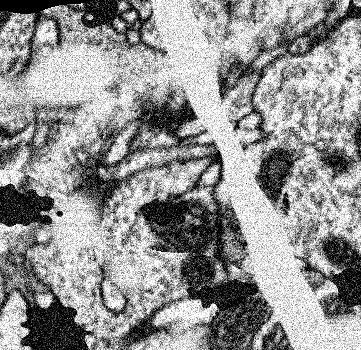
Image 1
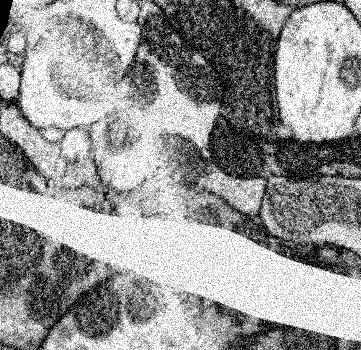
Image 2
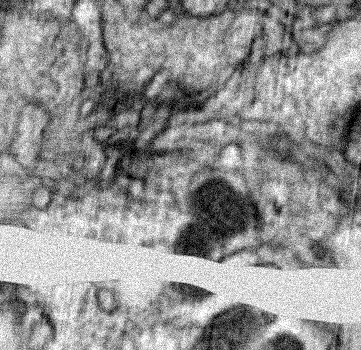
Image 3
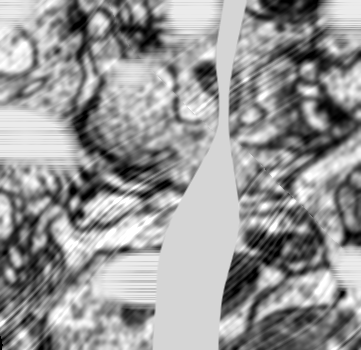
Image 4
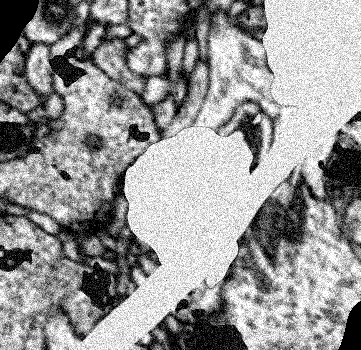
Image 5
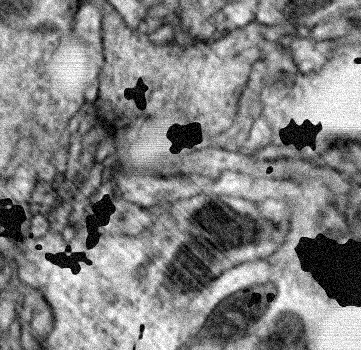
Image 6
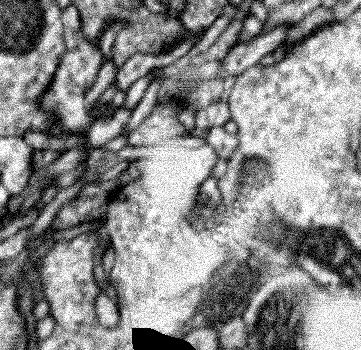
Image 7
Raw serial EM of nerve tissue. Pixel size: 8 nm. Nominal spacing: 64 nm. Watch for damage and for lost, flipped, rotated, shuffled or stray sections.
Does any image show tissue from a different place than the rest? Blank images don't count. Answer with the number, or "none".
2

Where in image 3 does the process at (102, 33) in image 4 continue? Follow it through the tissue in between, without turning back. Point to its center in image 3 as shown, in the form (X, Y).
(88, 17)

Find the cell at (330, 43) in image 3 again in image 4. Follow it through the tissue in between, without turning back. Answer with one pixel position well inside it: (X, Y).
(349, 87)

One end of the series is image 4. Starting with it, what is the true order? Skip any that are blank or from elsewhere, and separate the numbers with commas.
4, 5, 6, 3, 1, 7

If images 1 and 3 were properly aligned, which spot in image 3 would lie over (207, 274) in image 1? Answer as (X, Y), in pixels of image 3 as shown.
(202, 251)

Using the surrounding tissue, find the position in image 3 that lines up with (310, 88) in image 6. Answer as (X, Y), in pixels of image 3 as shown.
(312, 69)

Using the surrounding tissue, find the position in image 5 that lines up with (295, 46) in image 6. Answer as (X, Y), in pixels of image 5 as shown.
(94, 19)

